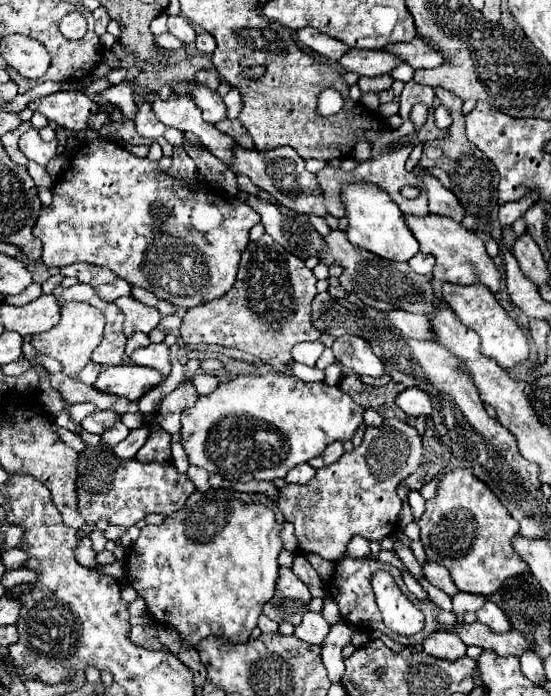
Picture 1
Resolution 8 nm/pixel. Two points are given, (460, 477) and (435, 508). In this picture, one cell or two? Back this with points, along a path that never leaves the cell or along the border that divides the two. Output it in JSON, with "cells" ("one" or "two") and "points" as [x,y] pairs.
{"cells":"one","points":[[449,492]]}

